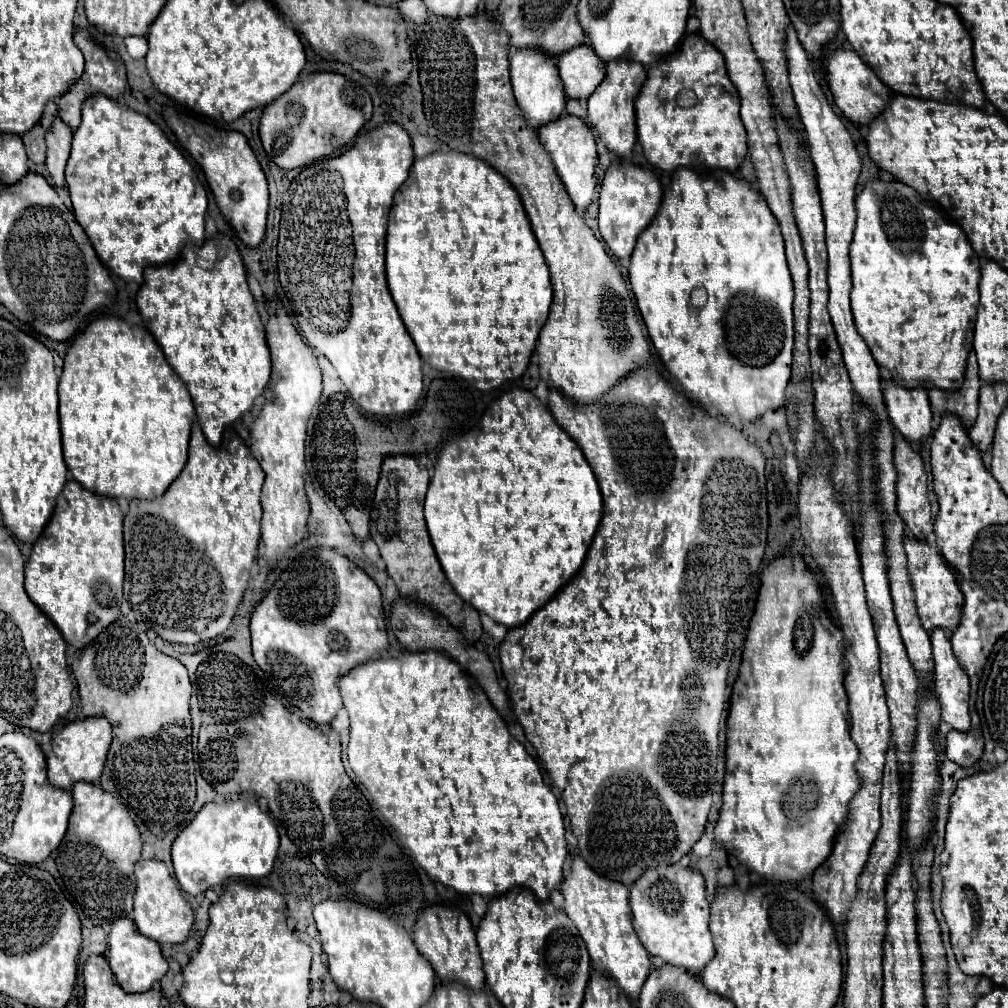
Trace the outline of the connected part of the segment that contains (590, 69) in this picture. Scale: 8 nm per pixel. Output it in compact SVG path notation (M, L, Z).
M588 44L572 48L566 56L560 56L558 72L566 96L572 100L586 100L604 78L604 68L606 64L594 56L594 50Z

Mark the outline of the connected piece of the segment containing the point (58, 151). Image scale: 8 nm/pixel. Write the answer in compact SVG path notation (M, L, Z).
M58 118L50 132L46 132L46 144L48 144L48 158L46 158L46 168L50 172L50 178L56 188L64 188L64 168L70 156L70 146L72 146L72 130L62 124Z

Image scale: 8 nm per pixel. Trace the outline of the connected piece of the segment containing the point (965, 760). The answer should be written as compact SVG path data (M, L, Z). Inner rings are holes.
M980 724L970 726L970 732L950 730L946 736L946 756L958 766L972 766L984 750L984 738Z

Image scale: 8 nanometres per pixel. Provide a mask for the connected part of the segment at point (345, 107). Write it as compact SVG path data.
M316 72L302 82L296 82L288 92L274 100L274 104L264 108L260 118L260 140L276 166L294 170L332 156L336 150L352 144L370 116L372 100L362 86L334 72Z

